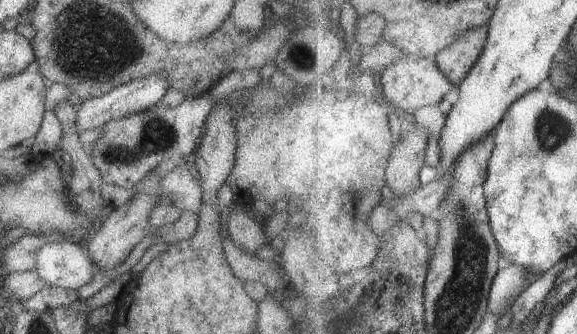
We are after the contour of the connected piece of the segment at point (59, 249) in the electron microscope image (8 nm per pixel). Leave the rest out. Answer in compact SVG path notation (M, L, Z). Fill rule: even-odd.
M77 242L44 244L36 252L35 262L33 271L49 287L77 289L98 271L98 266Z

